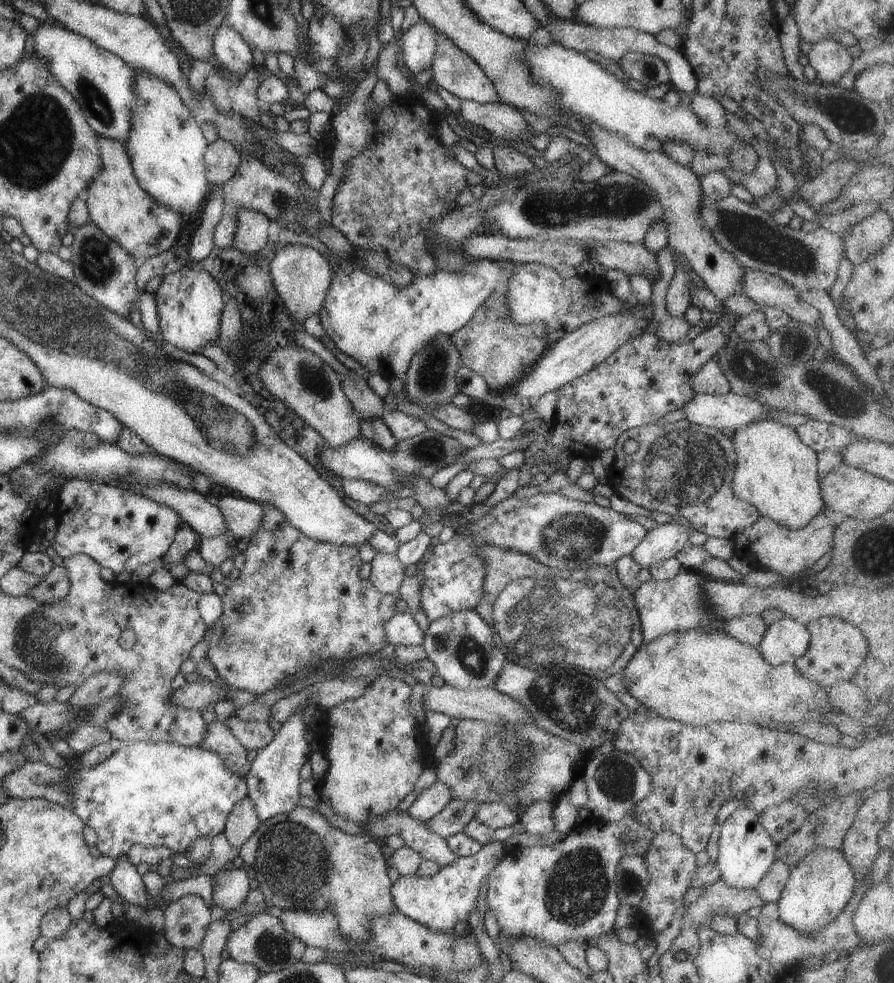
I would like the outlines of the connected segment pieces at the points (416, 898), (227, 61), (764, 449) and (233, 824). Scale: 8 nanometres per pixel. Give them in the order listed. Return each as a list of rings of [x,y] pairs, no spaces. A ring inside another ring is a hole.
[[[492,841],[470,857],[460,857],[452,864],[441,867],[430,877],[401,875],[392,886],[392,897],[398,912],[426,926],[433,932],[452,933],[458,922],[469,920],[476,909],[486,876],[505,856],[503,842]]]
[[[229,25],[220,26],[213,41],[213,54],[229,74],[246,75],[253,66],[252,48]]]
[[[765,419],[738,428],[731,440],[737,457],[734,495],[755,507],[761,517],[797,530],[827,510],[819,488],[817,453],[802,443],[796,430]]]
[[[246,796],[230,812],[223,834],[232,847],[241,849],[260,824],[253,802]]]

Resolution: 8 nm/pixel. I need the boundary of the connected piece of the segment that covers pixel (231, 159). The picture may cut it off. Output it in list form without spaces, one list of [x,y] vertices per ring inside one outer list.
[[[219,138],[207,148],[205,160],[211,186],[222,186],[236,174],[242,158],[236,147]]]

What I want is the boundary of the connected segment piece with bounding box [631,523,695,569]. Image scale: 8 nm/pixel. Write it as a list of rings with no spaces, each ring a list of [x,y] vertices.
[[[662,524],[654,530],[648,530],[644,539],[632,550],[631,558],[642,568],[648,569],[660,560],[673,558],[682,548],[689,544],[689,537],[695,531],[680,524]]]

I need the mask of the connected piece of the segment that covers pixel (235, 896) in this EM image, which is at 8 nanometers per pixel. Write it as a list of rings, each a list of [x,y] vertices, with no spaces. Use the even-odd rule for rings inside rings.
[[[245,868],[223,869],[213,878],[213,904],[230,912],[245,900],[253,887],[253,875]]]

